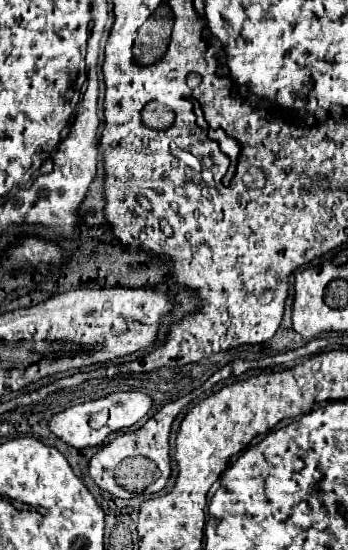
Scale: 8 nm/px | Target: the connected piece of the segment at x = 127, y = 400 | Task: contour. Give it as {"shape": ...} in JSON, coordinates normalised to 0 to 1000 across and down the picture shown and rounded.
{"shape":[[[342,711],[342,715],[319,715],[296,725],[273,725],[273,729],[250,729],[239,736],[216,736],[198,740],[193,747],[158,755],[141,765],[141,780],[193,809],[216,813],[216,816],[244,816],[244,813],[279,813],[302,802],[307,791],[371,780],[376,773],[388,773],[399,762],[411,762],[434,744],[434,722],[399,711]]]}

